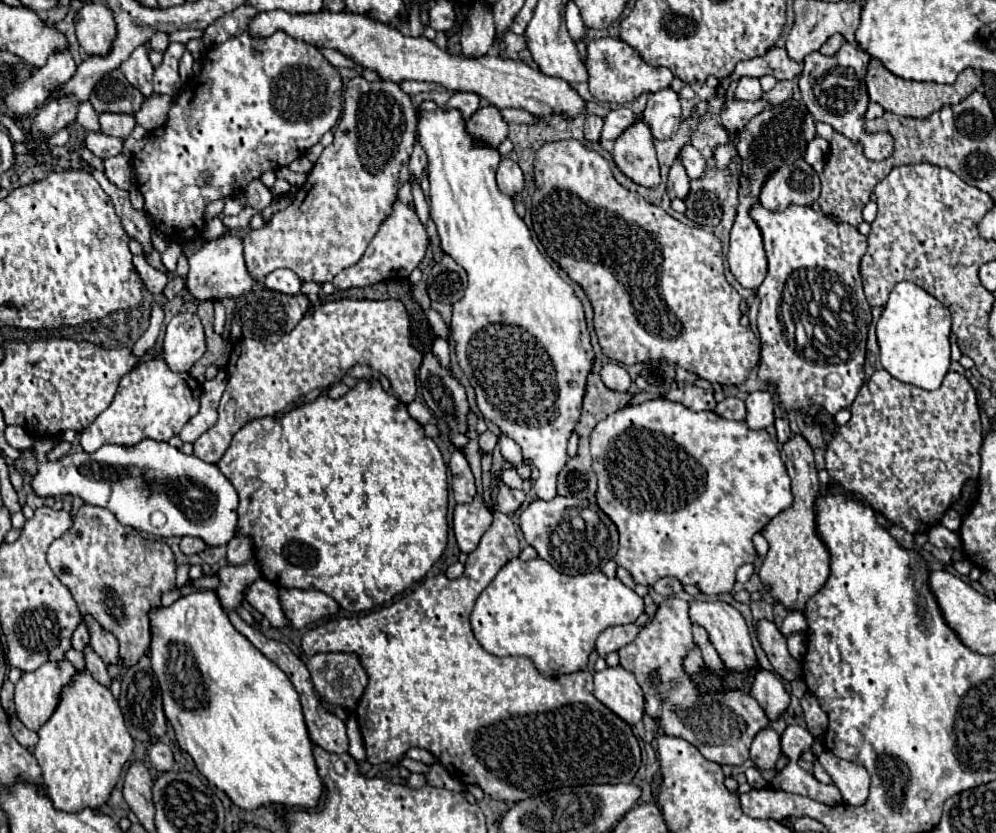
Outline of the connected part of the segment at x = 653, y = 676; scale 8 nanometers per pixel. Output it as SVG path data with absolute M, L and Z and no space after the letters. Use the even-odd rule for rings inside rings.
M667 598L663 604L659 604L657 614L651 622L647 622L637 638L619 650L619 658L621 658L621 666L631 670L639 682L639 686L643 688L645 694L645 714L651 716L659 728L663 730L663 734L667 736L675 736L675 738L683 738L689 744L693 744L697 750L701 750L701 754L717 764L743 764L749 758L749 746L755 738L755 734L759 730L763 730L763 726L769 724L765 710L759 706L759 702L741 692L741 690L709 690L703 692L699 690L697 682L685 672L683 668L683 658L693 650L693 636L691 636L691 620L687 618L687 602L679 600L679 598Z

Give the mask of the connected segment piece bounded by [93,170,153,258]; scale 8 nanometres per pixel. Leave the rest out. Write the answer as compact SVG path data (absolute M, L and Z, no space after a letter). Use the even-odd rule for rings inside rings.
M93 170L93 176L105 188L105 192L109 194L109 198L111 198L111 202L115 206L115 212L117 212L121 224L123 224L123 230L127 232L129 238L133 238L133 240L137 240L141 244L143 256L147 258L153 252L153 244L151 244L151 226L149 226L149 220L147 220L145 210L131 208L129 192L119 190L117 186L113 186L105 178L105 174L101 170Z

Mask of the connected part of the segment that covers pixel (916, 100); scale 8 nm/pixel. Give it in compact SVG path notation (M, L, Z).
M871 60L869 64L869 72L867 72L867 90L869 90L869 98L877 104L881 104L887 112L893 114L901 114L901 116L911 116L911 118L927 118L929 114L933 114L935 110L939 110L943 104L957 104L963 98L967 98L979 84L979 78L975 76L973 68L965 68L955 84L945 86L945 84L937 84L937 82L915 82L915 80L903 80L895 74L891 74L879 60Z

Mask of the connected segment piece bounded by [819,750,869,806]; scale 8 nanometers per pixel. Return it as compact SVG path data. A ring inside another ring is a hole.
M829 750L819 754L819 762L831 776L833 784L839 788L843 802L851 806L861 806L869 794L869 774L863 766L847 762L831 754Z

